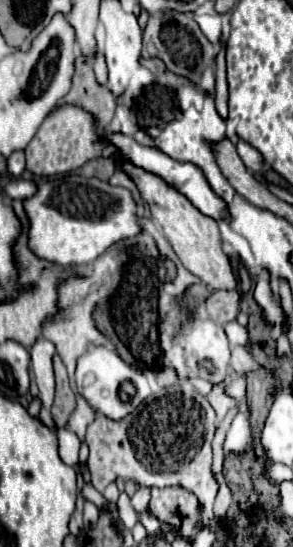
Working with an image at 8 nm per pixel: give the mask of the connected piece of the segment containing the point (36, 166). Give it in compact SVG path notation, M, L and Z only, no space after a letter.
M63 105L43 121L39 133L35 133L26 147L26 169L39 177L51 177L79 169L89 159L95 159L95 145L91 145L91 137L95 137L93 117L77 105Z

